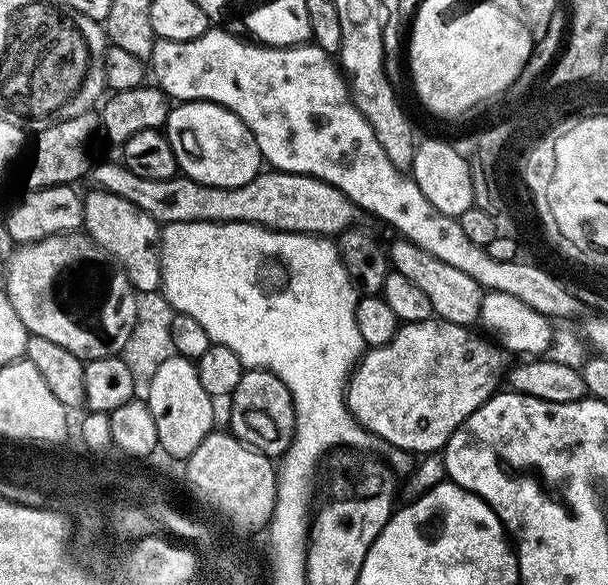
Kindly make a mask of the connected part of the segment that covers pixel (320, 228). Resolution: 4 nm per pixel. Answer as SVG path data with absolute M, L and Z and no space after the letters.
M107 160L104 164L96 163L89 173L96 189L112 192L145 210L160 225L176 224L177 222L209 222L210 224L260 224L273 232L300 232L302 236L318 236L335 238L356 223L357 209L355 203L337 186L326 184L312 176L302 176L296 172L263 170L253 177L245 186L226 188L225 186L205 186L201 182L191 180L188 176L176 174L173 178L137 178L133 170L126 168L122 162L115 164Z

